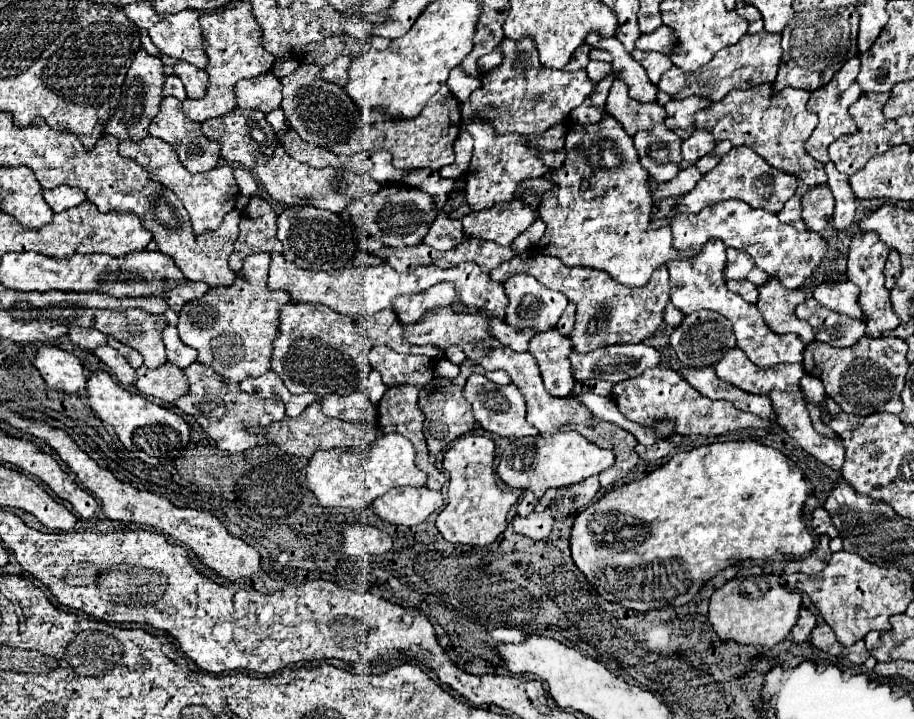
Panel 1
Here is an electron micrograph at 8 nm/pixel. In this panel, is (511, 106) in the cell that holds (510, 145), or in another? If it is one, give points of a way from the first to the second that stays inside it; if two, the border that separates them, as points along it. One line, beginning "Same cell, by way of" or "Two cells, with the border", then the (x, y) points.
Two cells, with the border (472, 123), (489, 123), (490, 127), (494, 128), (494, 135), (497, 136), (509, 135), (510, 133), (521, 136), (538, 136), (543, 135), (550, 128)

